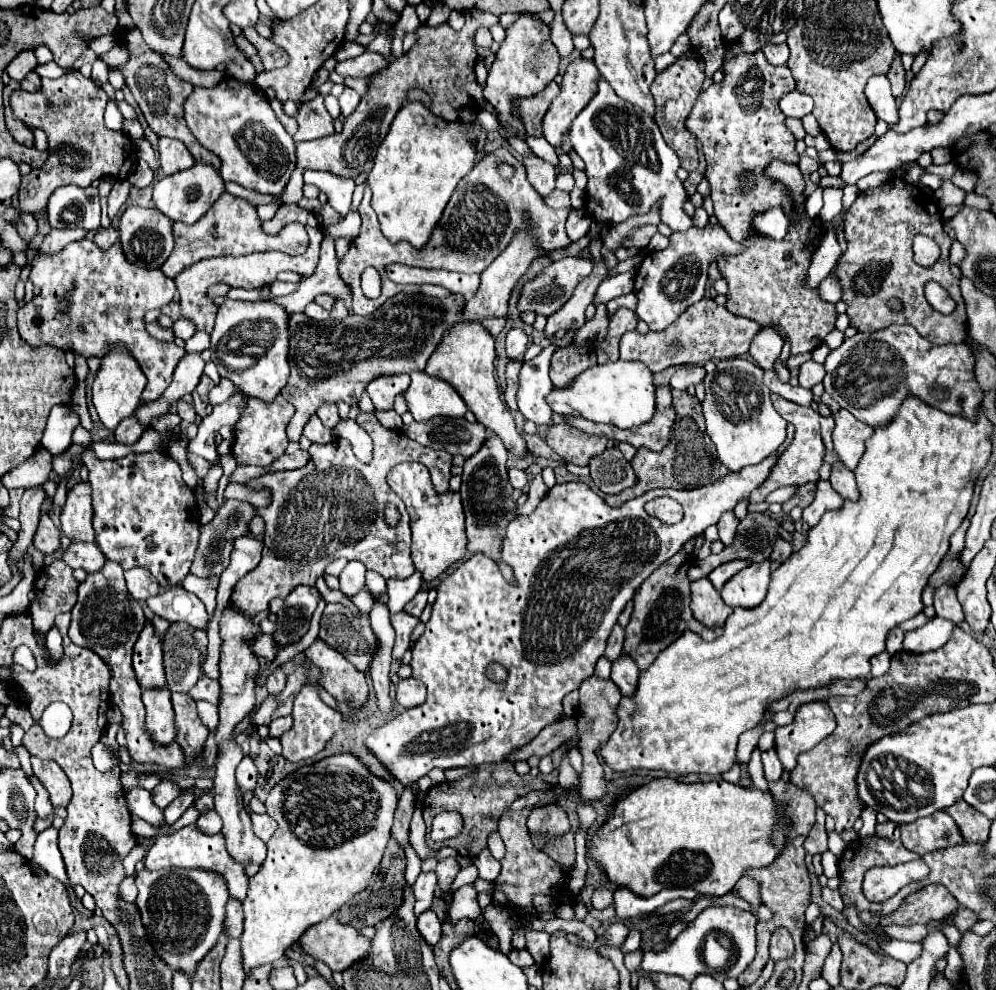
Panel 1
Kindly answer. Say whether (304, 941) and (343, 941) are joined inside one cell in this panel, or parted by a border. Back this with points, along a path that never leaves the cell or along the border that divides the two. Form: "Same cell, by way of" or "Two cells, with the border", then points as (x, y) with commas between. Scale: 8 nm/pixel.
Same cell, by way of (324, 940)

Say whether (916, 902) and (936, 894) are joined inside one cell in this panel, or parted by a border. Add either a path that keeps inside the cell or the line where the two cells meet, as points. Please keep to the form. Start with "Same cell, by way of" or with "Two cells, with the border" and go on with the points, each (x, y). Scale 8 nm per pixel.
Same cell, by way of (927, 901)

